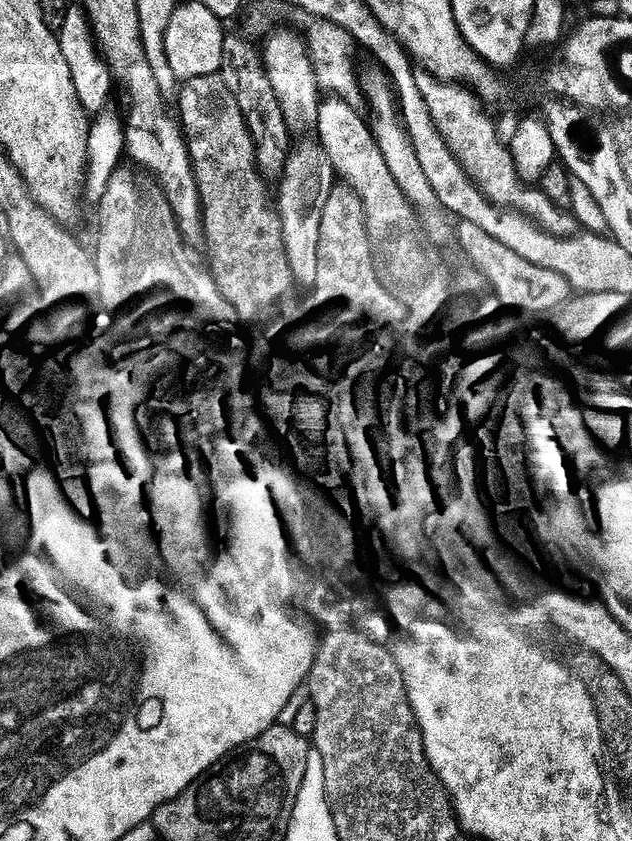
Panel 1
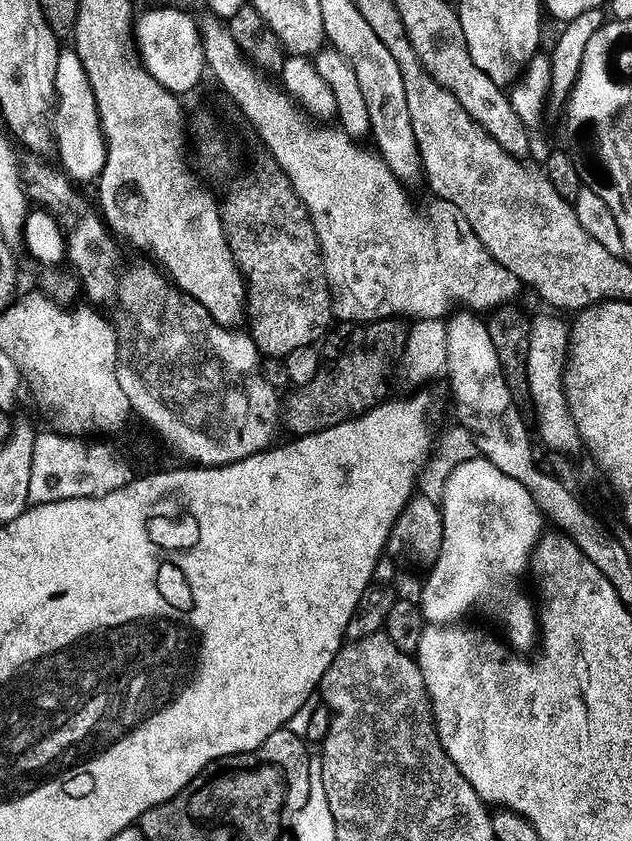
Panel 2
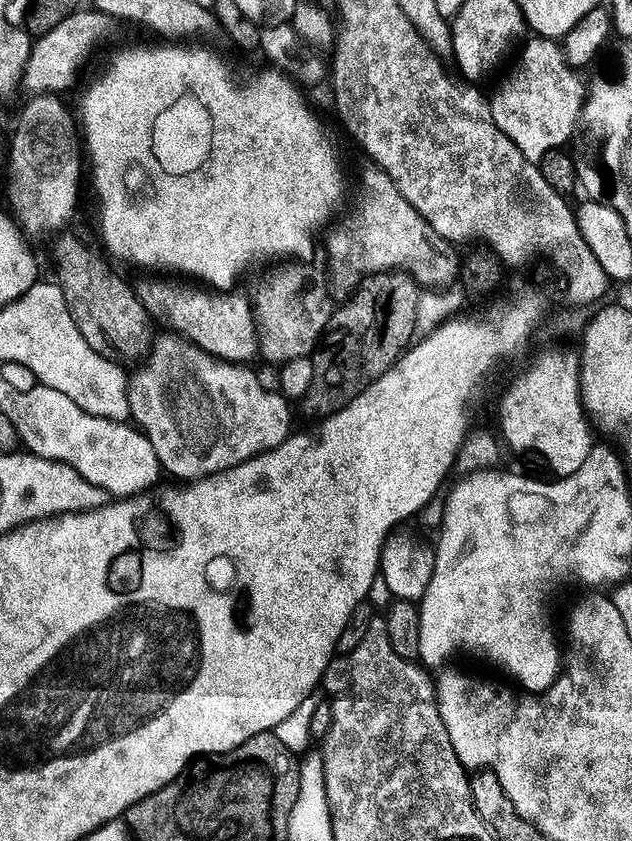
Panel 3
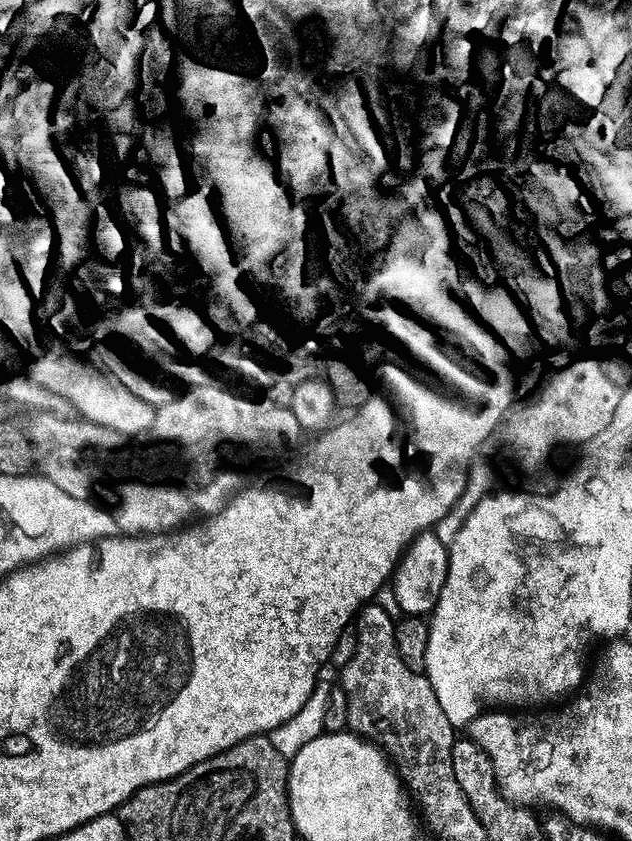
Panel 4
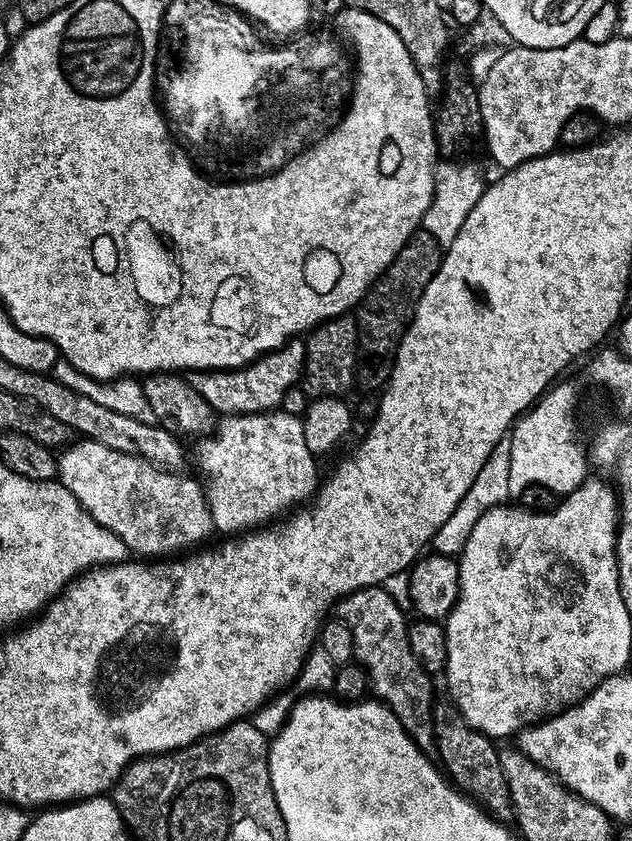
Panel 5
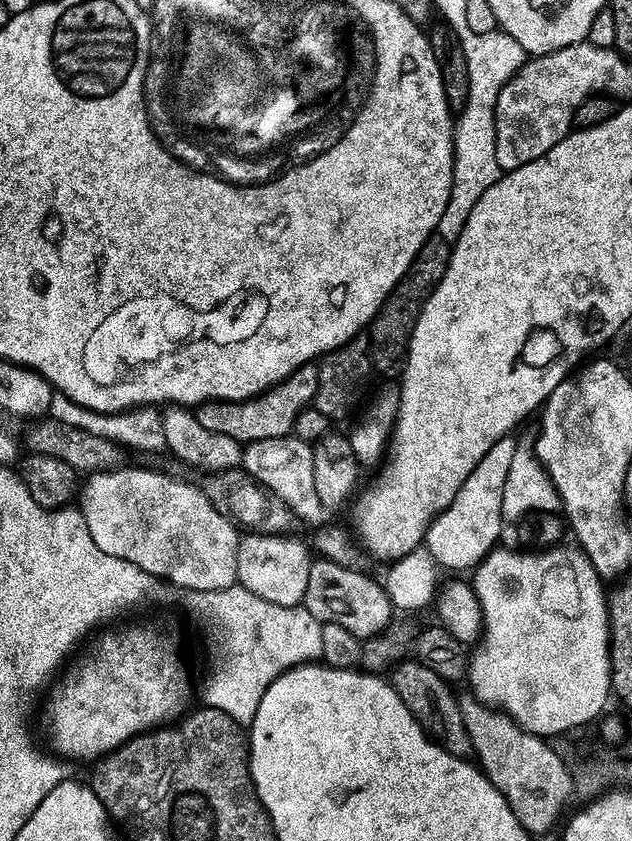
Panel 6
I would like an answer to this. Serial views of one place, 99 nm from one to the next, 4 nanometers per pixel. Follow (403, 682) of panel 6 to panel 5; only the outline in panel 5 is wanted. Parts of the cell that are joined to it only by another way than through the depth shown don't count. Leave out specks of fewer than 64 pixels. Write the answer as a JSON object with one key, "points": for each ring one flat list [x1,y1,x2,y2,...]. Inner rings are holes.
{"points":[[451,702,437,703,433,707,432,723,434,748,435,751,440,751,439,763,443,771,473,800,482,802,483,807,497,820,511,821,514,815,506,778,499,762,501,749,492,745,495,744,493,737,483,736,478,730,471,728,460,716,456,705]]}

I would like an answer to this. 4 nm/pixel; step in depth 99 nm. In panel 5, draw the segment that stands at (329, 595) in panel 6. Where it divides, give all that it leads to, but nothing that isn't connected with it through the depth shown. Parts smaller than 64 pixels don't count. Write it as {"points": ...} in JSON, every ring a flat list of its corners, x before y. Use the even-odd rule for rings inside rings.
{"points":[[377,586,351,592,337,603,334,612,341,616,339,619,353,636,353,657,368,676,371,695,392,709,417,746,431,749,434,744,432,684,428,681,429,673,410,650,410,624,404,621,405,609,396,604,384,586]]}

